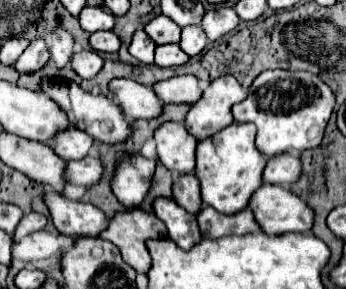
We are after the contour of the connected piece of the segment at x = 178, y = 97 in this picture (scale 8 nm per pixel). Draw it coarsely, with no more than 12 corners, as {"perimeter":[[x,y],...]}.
{"perimeter":[[195,76],[157,82],[165,104],[195,104],[203,92]]}

